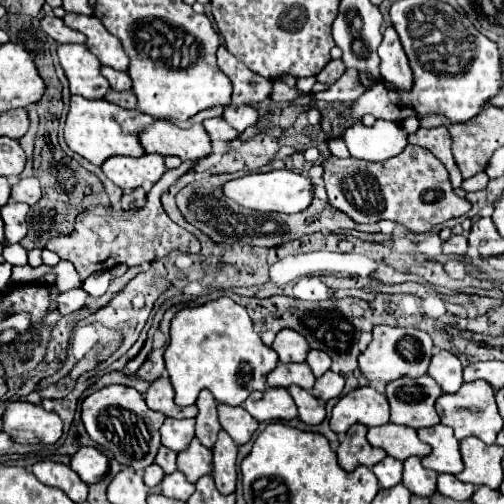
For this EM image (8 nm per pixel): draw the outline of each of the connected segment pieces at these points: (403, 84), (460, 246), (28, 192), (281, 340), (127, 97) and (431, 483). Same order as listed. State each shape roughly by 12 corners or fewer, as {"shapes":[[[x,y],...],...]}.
{"shapes":[[[393,26],[379,46],[381,78],[409,90],[413,72]],[[451,236],[443,244],[443,254],[465,256],[467,238]],[[21,178],[11,188],[15,202],[33,206],[41,198],[37,178]],[[289,328],[277,332],[271,348],[279,362],[303,362],[305,338]],[[109,90],[109,102],[123,108],[137,108],[137,98],[131,90]],[[417,456],[405,460],[403,484],[415,496],[431,496],[437,472]]]}

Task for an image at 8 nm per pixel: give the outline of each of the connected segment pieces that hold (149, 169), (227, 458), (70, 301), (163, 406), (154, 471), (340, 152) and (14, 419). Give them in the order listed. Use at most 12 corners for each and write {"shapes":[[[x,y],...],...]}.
{"shapes":[[[159,154],[113,156],[101,168],[123,190],[165,174]],[[225,430],[213,446],[213,480],[227,496],[237,482],[237,444]],[[83,288],[55,296],[55,308],[65,316],[81,310],[87,300]],[[169,378],[143,394],[147,406],[167,418],[195,418],[197,406],[177,408]],[[157,464],[145,468],[149,488],[161,484],[165,472]],[[341,139],[327,140],[330,153],[338,158],[350,156]],[[11,402],[3,432],[19,444],[55,444],[63,422],[39,404]]]}

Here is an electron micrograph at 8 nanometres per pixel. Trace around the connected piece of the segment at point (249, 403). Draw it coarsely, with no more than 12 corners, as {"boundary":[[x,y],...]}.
{"boundary":[[269,388],[243,408],[257,422],[289,422],[297,406],[287,390]]}

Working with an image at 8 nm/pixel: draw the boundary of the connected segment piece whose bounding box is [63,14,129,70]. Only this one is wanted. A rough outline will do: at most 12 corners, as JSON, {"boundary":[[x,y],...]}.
{"boundary":[[65,14],[65,24],[87,36],[103,66],[127,70],[129,58],[99,18]]}

